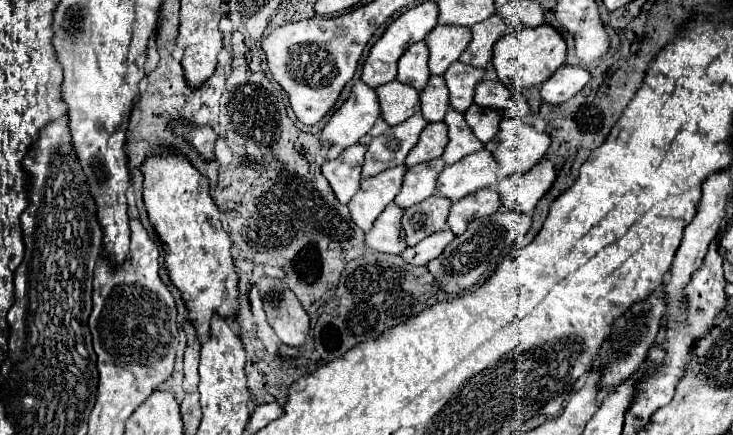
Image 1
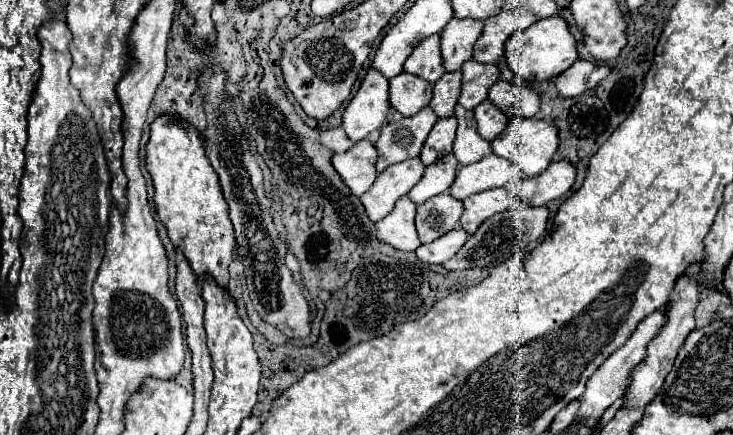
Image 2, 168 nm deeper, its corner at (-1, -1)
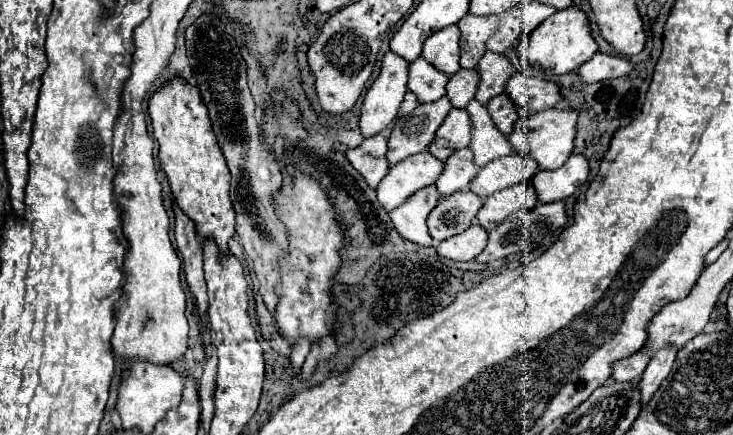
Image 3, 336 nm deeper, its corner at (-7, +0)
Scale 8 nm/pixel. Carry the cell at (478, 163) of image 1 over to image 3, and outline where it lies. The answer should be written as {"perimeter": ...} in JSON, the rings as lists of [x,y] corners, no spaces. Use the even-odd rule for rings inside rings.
{"perimeter":[[[512,153],[484,165],[470,183],[470,191],[486,199],[496,191],[530,181],[536,175],[536,171],[538,163],[532,159],[532,155]]]}

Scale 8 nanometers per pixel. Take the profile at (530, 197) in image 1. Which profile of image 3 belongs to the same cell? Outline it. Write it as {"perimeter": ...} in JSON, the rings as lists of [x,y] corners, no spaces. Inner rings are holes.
{"perimeter":[[[572,155],[564,167],[554,171],[538,171],[532,179],[538,201],[540,203],[552,203],[568,199],[576,189],[588,179],[590,167],[584,155]]]}

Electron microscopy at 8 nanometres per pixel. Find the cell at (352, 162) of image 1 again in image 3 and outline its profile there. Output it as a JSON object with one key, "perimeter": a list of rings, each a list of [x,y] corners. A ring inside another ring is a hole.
{"perimeter":[[[384,135],[368,137],[356,149],[346,151],[346,157],[352,163],[352,167],[356,167],[356,171],[364,175],[364,179],[370,183],[372,189],[376,189],[378,183],[388,173],[386,151],[388,151],[388,139]]]}

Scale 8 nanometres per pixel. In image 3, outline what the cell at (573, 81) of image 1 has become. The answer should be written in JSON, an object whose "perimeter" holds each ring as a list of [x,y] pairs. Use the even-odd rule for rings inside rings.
{"perimeter":[[[596,53],[590,61],[586,61],[578,69],[578,77],[584,83],[598,83],[604,79],[614,79],[614,77],[624,77],[634,69],[634,65],[618,55],[606,55],[606,53]]]}

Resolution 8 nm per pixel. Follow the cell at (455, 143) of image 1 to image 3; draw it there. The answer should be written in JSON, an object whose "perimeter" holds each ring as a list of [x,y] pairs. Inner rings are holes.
{"perimeter":[[[472,99],[472,103],[468,103],[466,111],[470,113],[472,119],[472,141],[470,141],[470,149],[474,151],[474,163],[478,167],[484,167],[486,163],[504,157],[504,155],[512,155],[514,147],[508,141],[506,135],[502,135],[498,131],[498,127],[492,123],[490,113],[486,111],[486,107]]]}

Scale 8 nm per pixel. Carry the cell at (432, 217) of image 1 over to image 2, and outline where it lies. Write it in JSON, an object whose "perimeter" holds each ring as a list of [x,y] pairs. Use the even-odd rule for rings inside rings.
{"perimeter":[[[448,192],[438,194],[416,208],[416,230],[422,244],[428,244],[458,226],[462,216],[462,202]]]}

